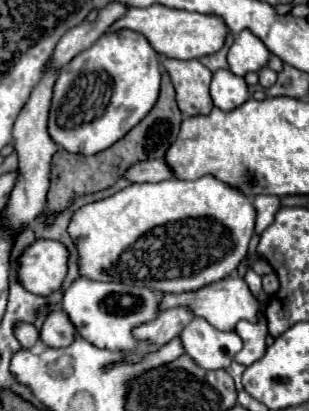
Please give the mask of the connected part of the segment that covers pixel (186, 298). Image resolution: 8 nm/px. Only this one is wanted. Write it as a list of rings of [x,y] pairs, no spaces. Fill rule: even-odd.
[[[228,275],[216,283],[210,283],[202,289],[196,289],[196,291],[182,291],[182,293],[164,293],[162,299],[160,299],[160,311],[166,311],[166,309],[172,309],[172,307],[186,307],[190,309],[194,315],[198,317],[204,317],[210,325],[214,325],[216,329],[222,329],[222,331],[232,331],[236,327],[238,321],[242,319],[248,319],[248,321],[254,321],[256,319],[256,313],[262,309],[266,309],[266,305],[258,303],[246,281],[240,279],[238,275]]]

